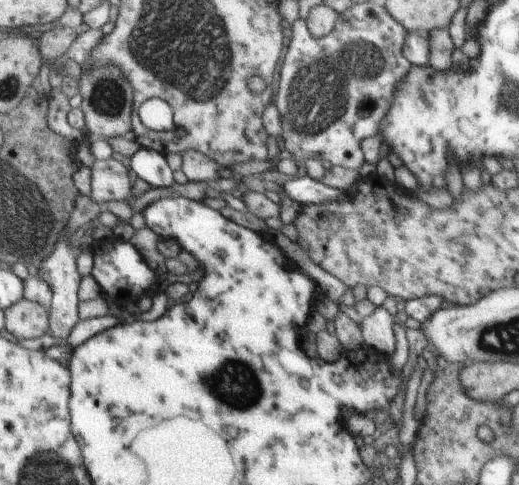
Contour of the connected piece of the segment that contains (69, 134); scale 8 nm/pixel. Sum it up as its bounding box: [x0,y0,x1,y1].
[46,92,84,143]

